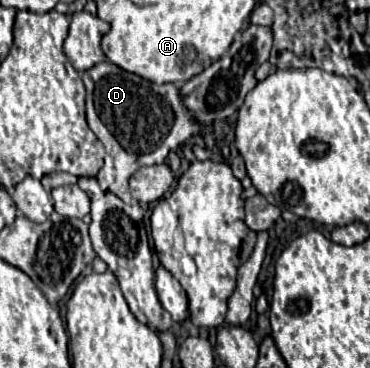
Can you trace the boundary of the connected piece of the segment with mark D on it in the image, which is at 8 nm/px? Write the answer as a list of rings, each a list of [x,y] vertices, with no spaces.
[[[108,60],[92,66],[84,74],[84,82],[86,76],[90,78],[90,96],[86,102],[88,126],[106,148],[104,166],[96,180],[102,190],[116,194],[122,202],[130,202],[128,180],[140,166],[162,164],[168,152],[186,144],[196,132],[210,132],[210,126],[194,122],[194,116],[182,104],[178,86],[174,84],[154,84],[118,68]]]

